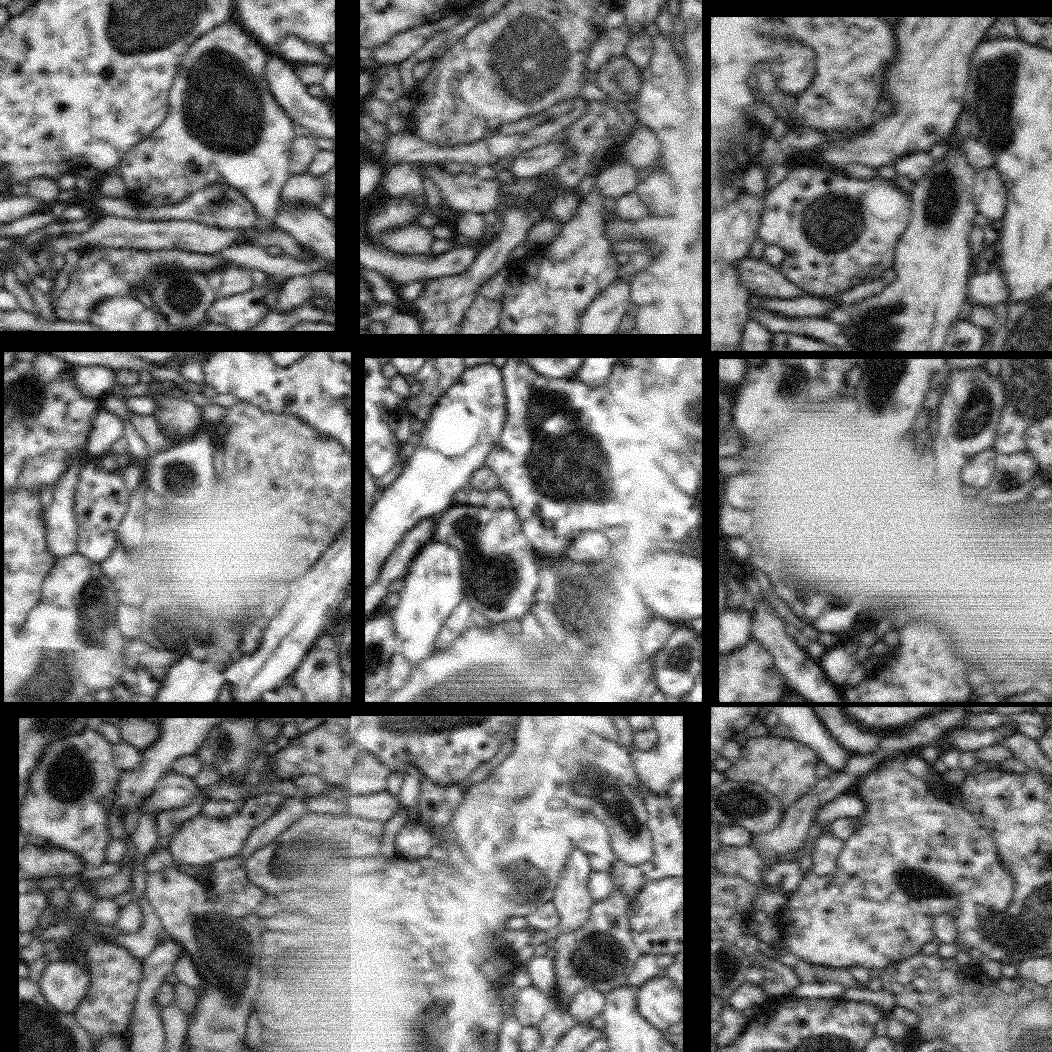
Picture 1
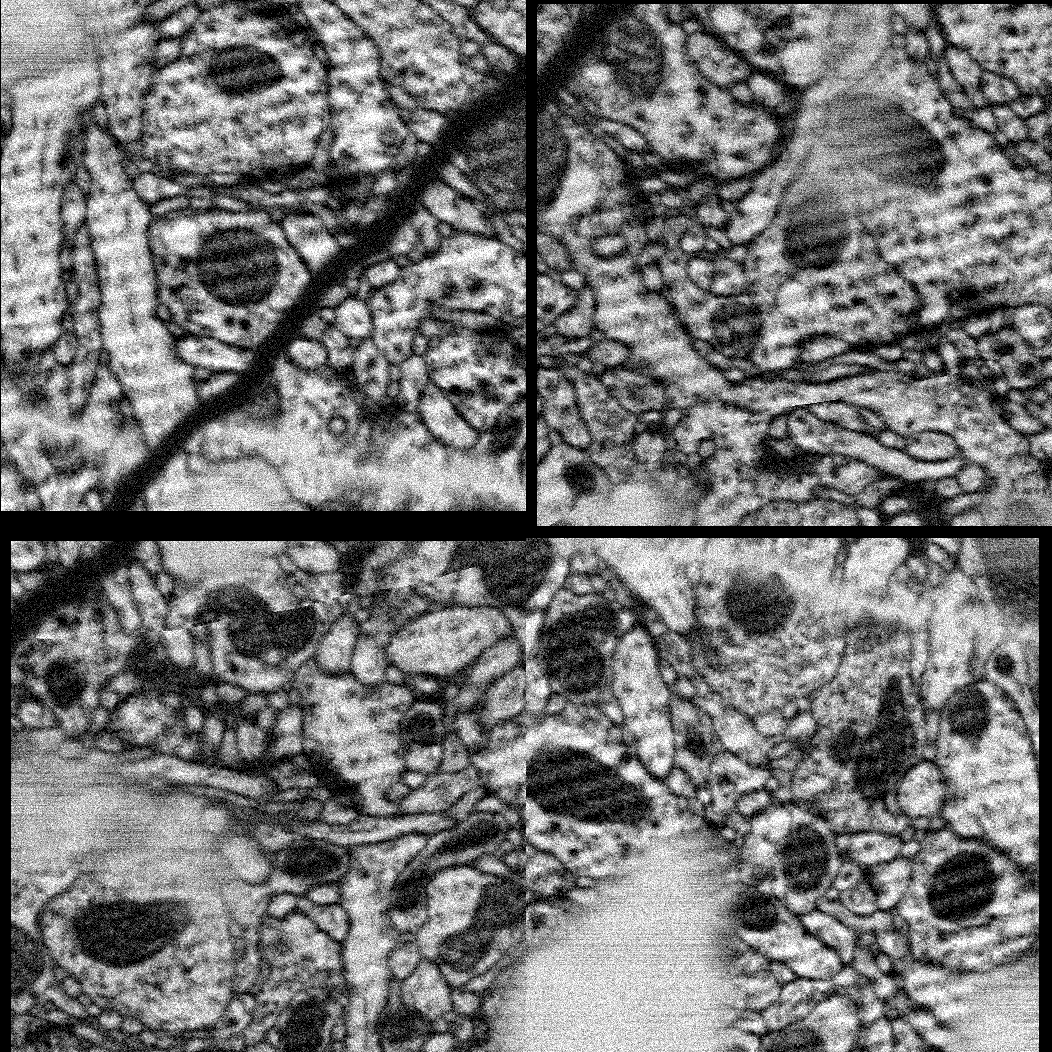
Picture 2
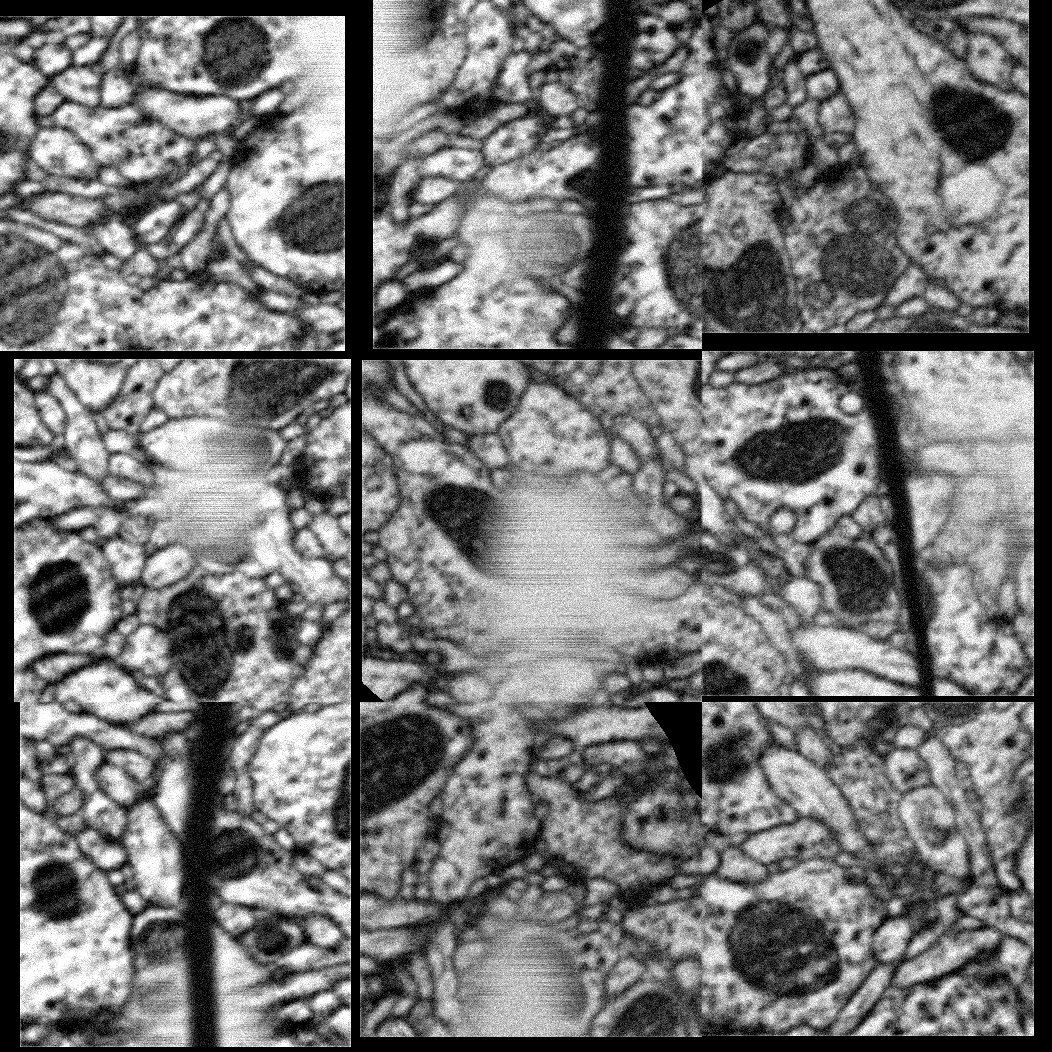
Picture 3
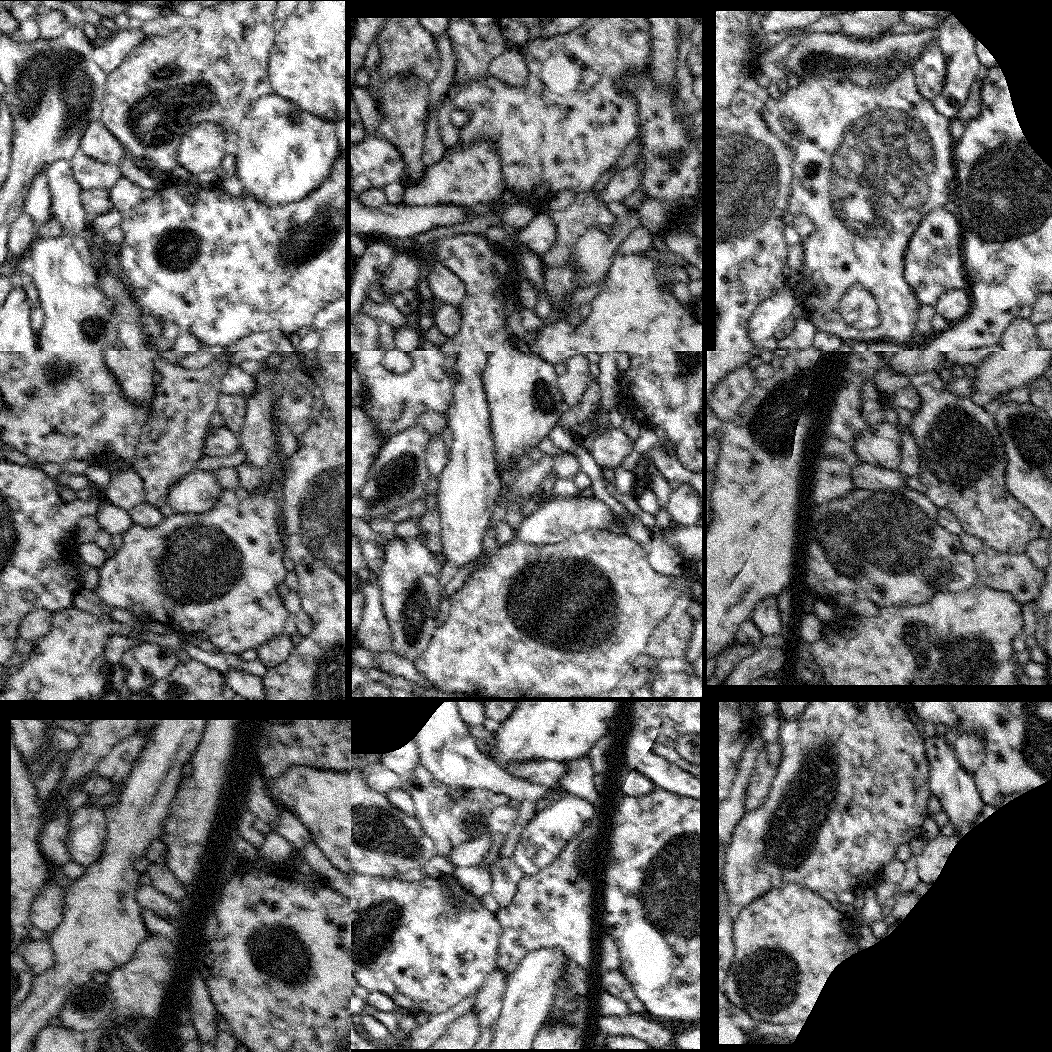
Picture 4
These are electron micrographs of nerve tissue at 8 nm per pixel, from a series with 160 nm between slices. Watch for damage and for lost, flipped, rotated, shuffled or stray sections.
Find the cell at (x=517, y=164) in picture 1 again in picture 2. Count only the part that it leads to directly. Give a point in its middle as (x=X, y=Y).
(x=442, y=202)

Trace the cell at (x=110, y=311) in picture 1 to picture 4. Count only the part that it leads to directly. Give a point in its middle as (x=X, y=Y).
(x=446, y=287)

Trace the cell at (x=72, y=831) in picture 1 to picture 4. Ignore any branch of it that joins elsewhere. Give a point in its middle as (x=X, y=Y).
(x=222, y=268)

